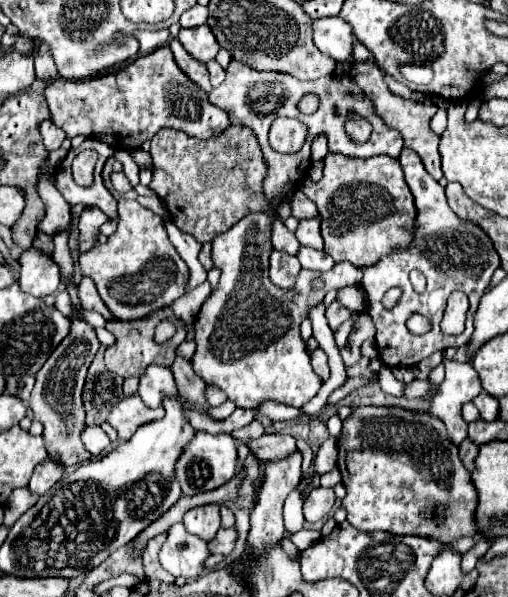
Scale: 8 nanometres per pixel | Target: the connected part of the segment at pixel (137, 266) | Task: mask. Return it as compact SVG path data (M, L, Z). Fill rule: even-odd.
M119 200L119 228L115 234L107 238L107 242L95 242L95 246L89 252L83 252L79 256L79 266L83 276L91 278L97 284L99 296L105 302L105 306L111 310L111 314L117 320L135 320L141 318L143 314L151 312L153 308L165 308L173 300L185 294L187 282L189 282L189 272L187 264L183 264L181 256L175 252L173 244L169 242L163 218L153 214L151 210L143 208L137 200Z

